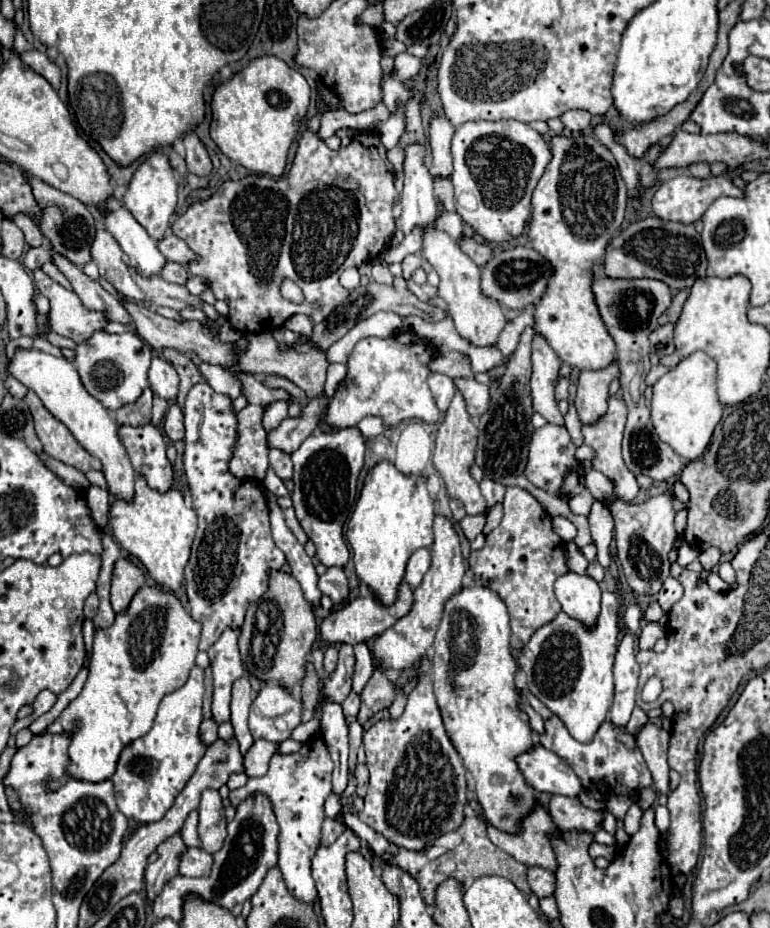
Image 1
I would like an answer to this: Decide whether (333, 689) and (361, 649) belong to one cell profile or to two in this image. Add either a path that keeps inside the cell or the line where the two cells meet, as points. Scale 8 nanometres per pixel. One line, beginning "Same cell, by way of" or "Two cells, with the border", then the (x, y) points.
Two cells, with the border (352, 690), (353, 675), (356, 665), (354, 646)

